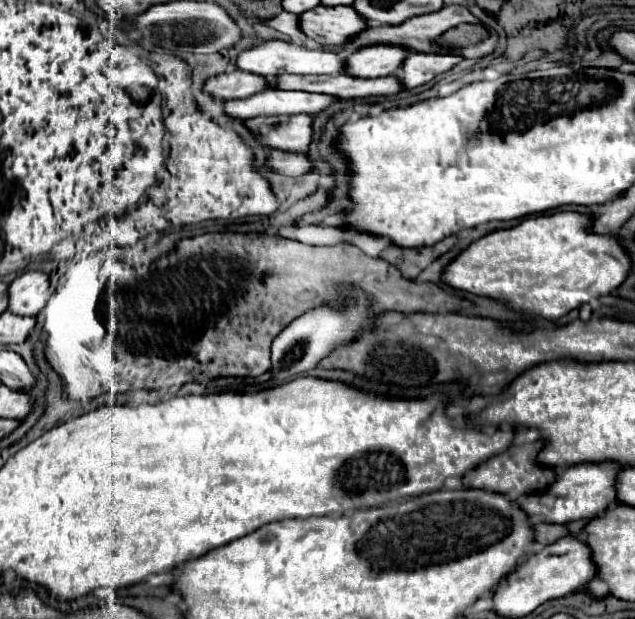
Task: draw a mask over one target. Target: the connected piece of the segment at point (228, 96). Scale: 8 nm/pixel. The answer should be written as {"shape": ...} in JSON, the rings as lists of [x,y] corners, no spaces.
{"shape":[[[232,70],[232,72],[222,72],[206,80],[204,92],[210,94],[216,100],[234,100],[234,98],[246,98],[256,92],[262,92],[270,88],[268,80],[242,72],[242,70]]]}

